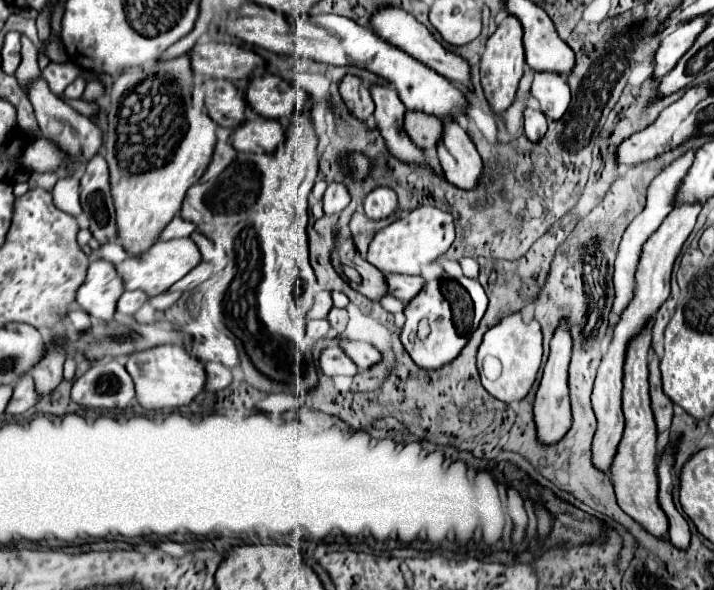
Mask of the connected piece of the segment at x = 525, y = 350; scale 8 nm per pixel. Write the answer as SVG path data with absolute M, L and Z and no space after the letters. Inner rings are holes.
M521 313L507 315L495 327L491 327L483 335L483 341L481 341L479 353L477 353L477 369L479 369L483 387L493 397L497 397L505 403L521 401L529 393L529 389L537 377L537 371L541 367L541 355L543 355L541 339L543 337L541 337L539 323L535 319L525 323L521 319Z

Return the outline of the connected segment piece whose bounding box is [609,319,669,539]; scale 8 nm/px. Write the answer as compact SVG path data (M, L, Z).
M653 319L645 325L645 331L641 335L635 335L629 341L629 347L625 351L625 371L623 371L623 413L625 413L625 433L619 443L617 457L611 467L611 481L615 485L615 495L619 507L635 519L647 533L651 533L657 539L667 539L669 521L665 511L659 505L657 499L657 429L649 405L649 371L647 371L647 357L651 349L651 329Z

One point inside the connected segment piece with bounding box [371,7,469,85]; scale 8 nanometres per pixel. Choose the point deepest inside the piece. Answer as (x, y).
(399, 28)

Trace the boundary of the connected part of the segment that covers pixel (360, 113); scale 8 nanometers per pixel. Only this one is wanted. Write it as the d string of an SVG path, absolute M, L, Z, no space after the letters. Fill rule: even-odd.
M345 75L345 77L341 79L339 93L341 93L341 99L343 99L345 103L351 103L351 107L349 107L351 113L353 113L359 121L367 123L367 119L369 119L369 117L373 115L373 111L375 111L375 105L373 105L373 99L371 99L369 89L361 83L361 79L355 77L355 75Z

